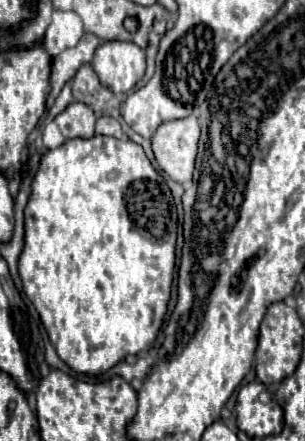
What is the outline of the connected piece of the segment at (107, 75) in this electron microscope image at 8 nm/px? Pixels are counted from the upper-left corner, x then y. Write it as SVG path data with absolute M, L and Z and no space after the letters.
M104 42L94 54L92 68L104 88L114 94L124 94L142 80L146 56L132 42Z

